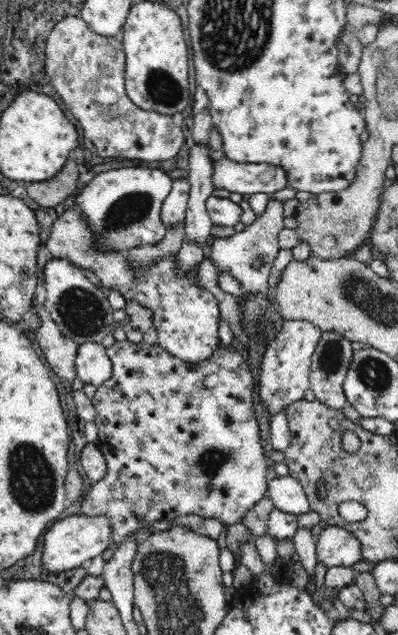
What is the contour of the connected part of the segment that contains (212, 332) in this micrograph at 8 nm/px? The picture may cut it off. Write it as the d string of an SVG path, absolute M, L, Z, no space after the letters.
M70 209L62 213L50 227L50 237L46 241L48 251L54 259L66 259L72 265L86 271L104 291L116 289L122 293L126 301L134 301L140 307L154 311L154 327L158 331L158 345L178 357L188 365L208 361L216 349L220 347L218 335L218 317L220 303L208 293L204 287L196 287L198 267L190 273L184 273L176 263L176 253L164 257L162 261L154 261L146 267L134 267L128 261L128 253L118 251L102 251L96 247L94 231L88 227L88 221L82 217L78 209Z

